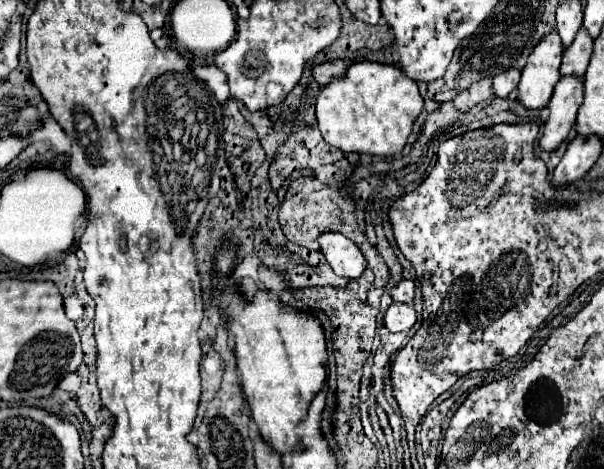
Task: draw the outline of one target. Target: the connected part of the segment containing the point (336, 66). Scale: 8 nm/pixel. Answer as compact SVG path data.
M338 58L338 60L330 60L330 62L324 62L324 64L316 66L316 68L312 70L312 74L314 74L314 78L316 78L316 82L318 82L320 86L326 86L326 84L328 84L330 80L334 80L334 78L344 78L346 68L348 68L348 64Z

